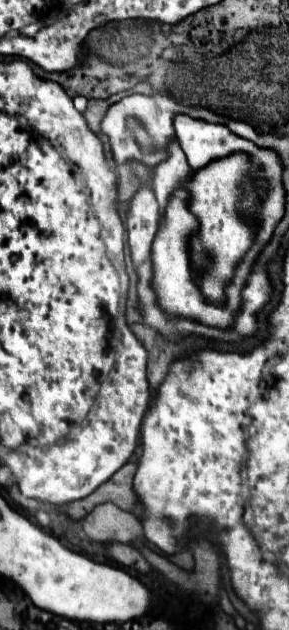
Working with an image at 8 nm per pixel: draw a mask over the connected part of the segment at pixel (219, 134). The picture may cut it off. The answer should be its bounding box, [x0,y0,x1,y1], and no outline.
[175,115,253,169]

